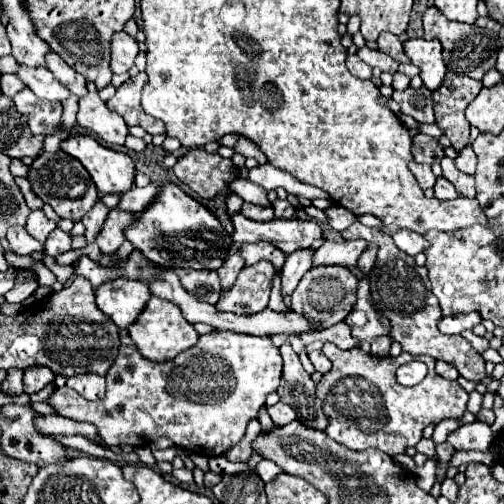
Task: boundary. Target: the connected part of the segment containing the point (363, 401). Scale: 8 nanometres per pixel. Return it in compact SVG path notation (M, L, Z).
M329 341L323 345L323 353L333 363L331 371L325 373L323 379L317 383L317 397L323 401L323 413L329 419L329 425L327 425L325 433L331 439L335 439L337 443L341 443L345 447L351 447L355 451L365 451L369 447L375 447L375 449L391 455L391 457L399 455L399 453L405 453L407 447L413 447L421 439L423 429L429 423L439 423L441 419L449 419L449 417L459 419L467 409L469 393L457 381L449 381L449 379L443 379L441 375L437 375L433 357L421 355L421 361L429 367L427 377L415 387L403 387L403 385L397 383L395 371L403 363L415 359L409 353L401 353L399 357L377 357L377 355L365 353L365 351L357 349L357 347L343 351L343 349L339 349L337 345L333 345Z

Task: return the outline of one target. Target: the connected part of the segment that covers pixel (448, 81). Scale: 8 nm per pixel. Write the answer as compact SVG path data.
M447 71L441 87L433 91L433 111L435 111L435 125L445 133L445 137L451 141L455 151L461 151L469 141L469 121L465 119L465 107L475 99L475 95L481 91L483 83L465 75L457 75L453 71Z

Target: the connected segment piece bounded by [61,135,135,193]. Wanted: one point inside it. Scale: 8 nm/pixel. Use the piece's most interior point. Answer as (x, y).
(112, 171)

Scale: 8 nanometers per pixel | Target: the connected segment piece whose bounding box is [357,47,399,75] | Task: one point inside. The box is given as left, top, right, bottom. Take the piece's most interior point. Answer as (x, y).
(378, 59)

